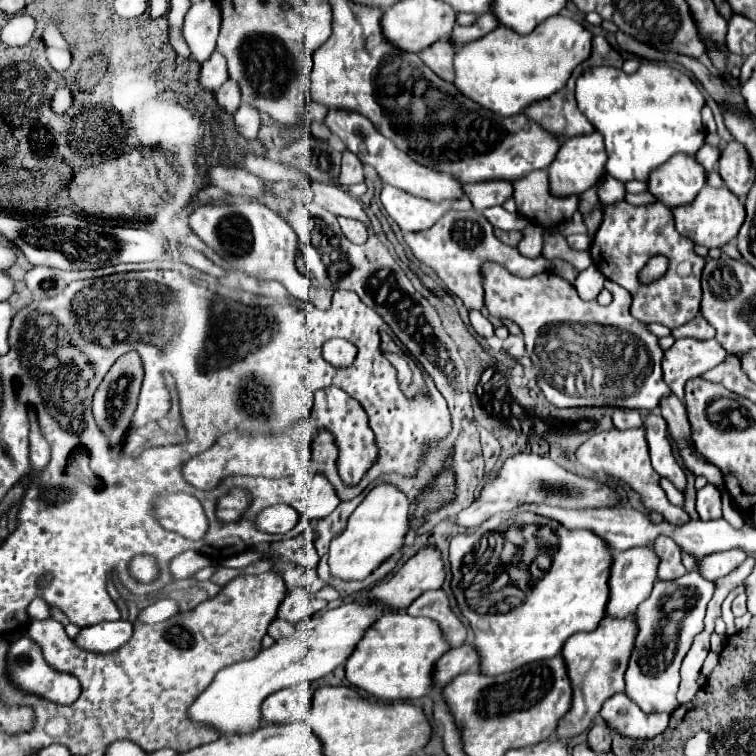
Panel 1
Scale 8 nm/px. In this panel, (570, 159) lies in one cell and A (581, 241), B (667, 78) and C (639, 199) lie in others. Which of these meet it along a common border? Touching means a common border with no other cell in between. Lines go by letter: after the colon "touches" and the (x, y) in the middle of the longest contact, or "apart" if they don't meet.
A: apart
B: touches (605, 149)
C: apart

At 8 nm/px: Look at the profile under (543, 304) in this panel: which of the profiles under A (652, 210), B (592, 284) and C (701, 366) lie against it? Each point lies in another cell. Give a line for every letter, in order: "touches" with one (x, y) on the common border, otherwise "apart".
A: touches (630, 302)
B: touches (580, 296)
C: touches (661, 374)

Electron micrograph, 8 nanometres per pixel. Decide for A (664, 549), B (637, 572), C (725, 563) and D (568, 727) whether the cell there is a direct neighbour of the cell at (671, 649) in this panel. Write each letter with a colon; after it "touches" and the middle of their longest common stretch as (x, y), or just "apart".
A: touches (672, 579)
B: touches (646, 598)
C: touches (703, 577)
D: touches (631, 653)

